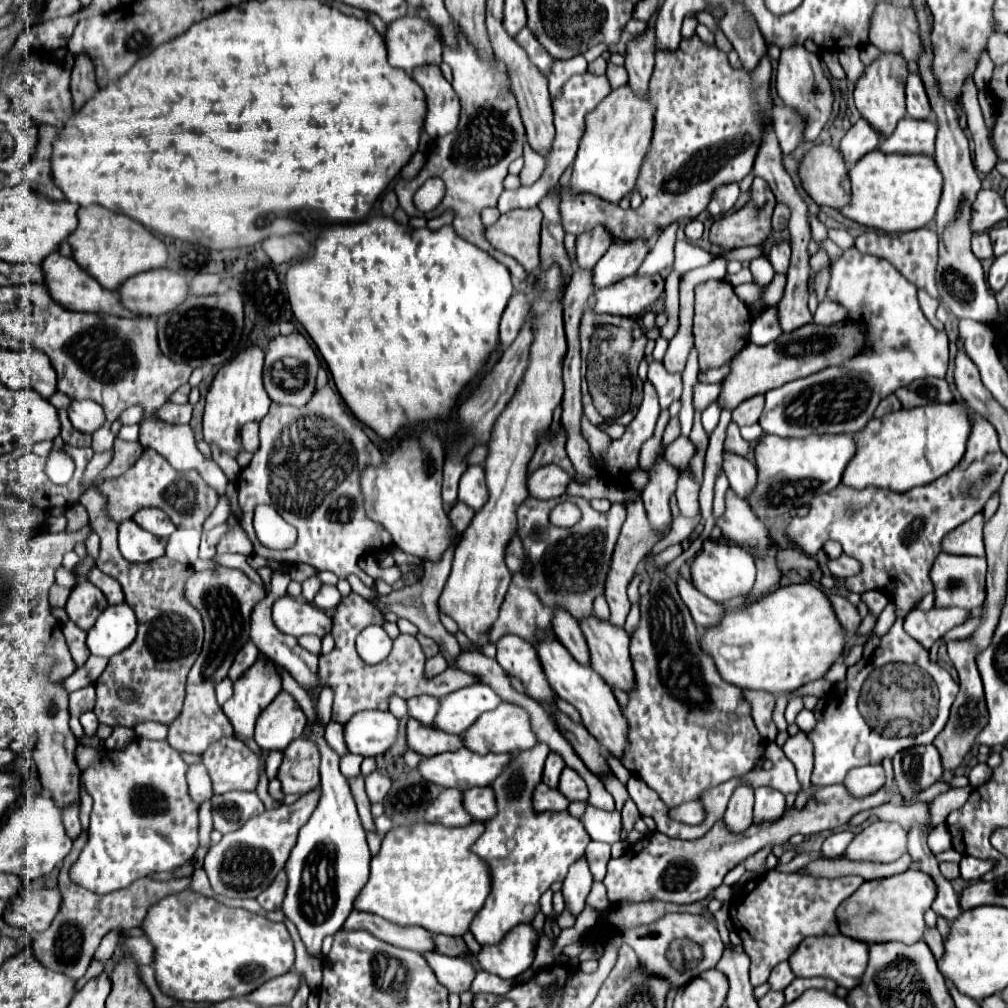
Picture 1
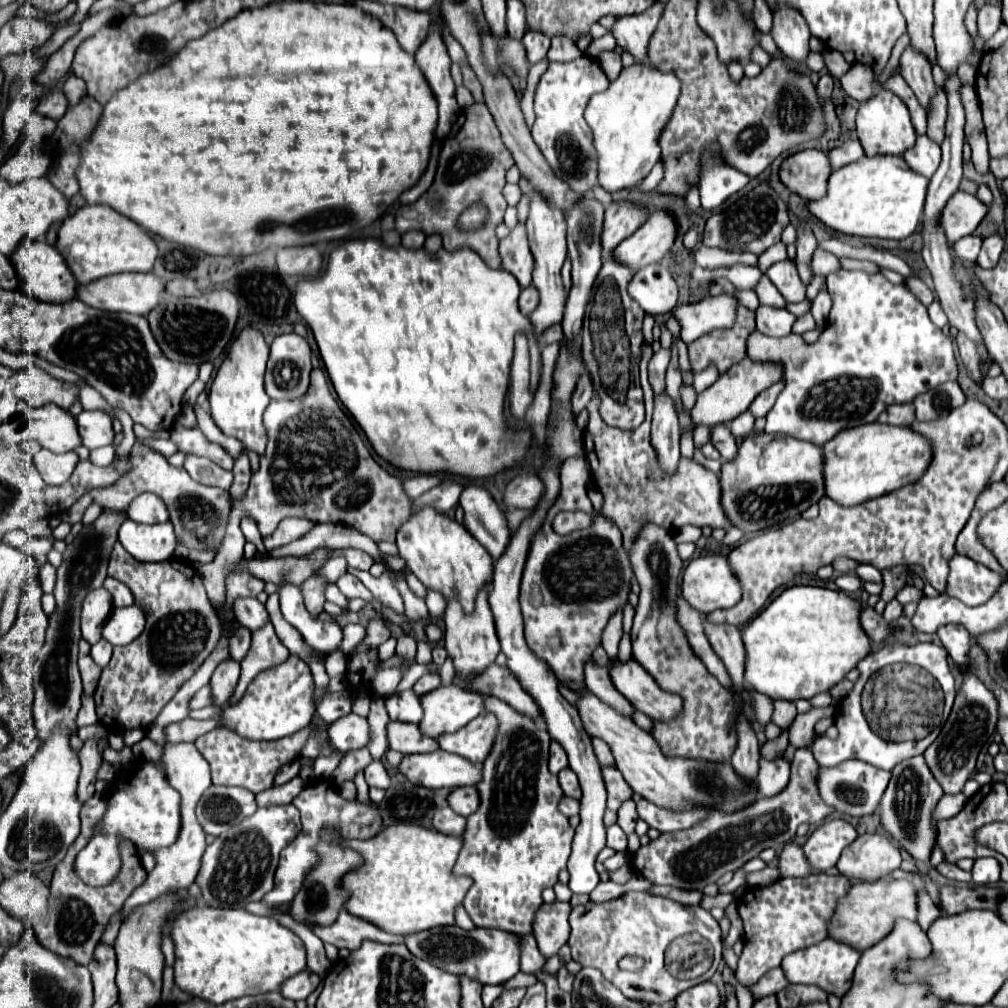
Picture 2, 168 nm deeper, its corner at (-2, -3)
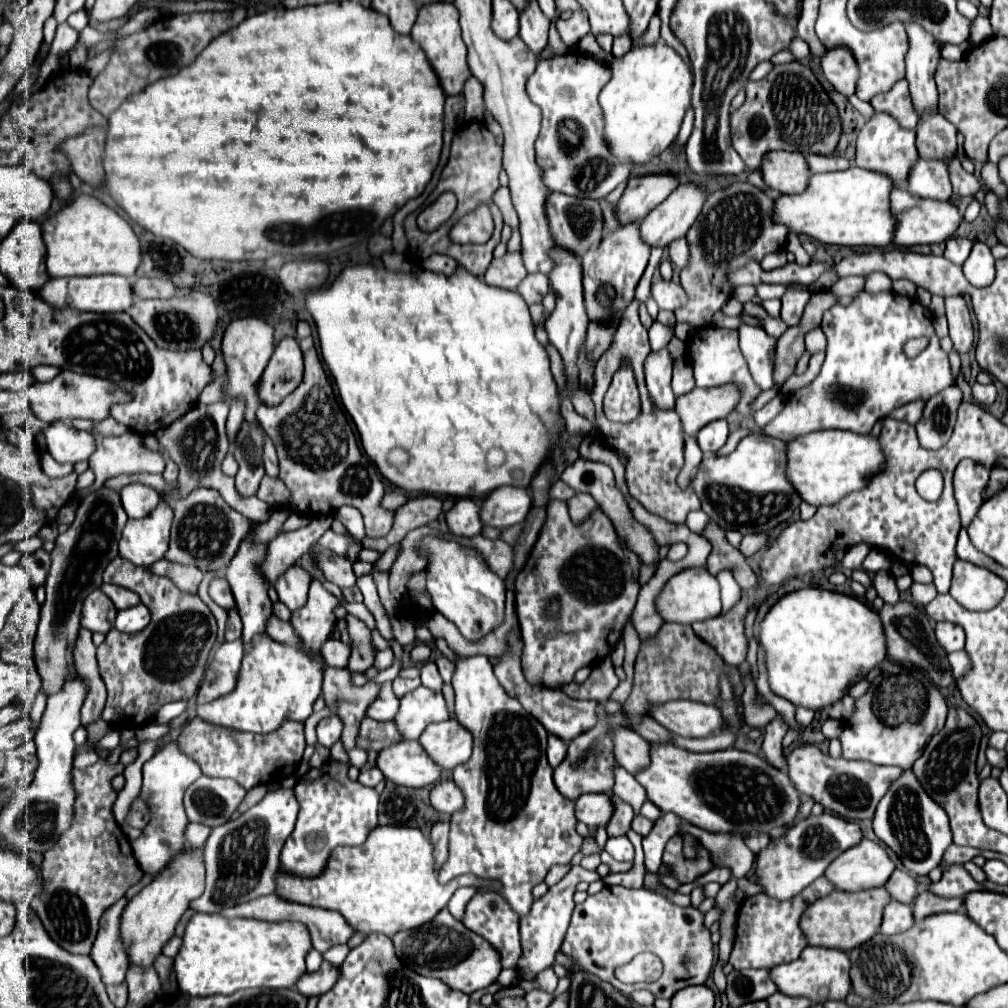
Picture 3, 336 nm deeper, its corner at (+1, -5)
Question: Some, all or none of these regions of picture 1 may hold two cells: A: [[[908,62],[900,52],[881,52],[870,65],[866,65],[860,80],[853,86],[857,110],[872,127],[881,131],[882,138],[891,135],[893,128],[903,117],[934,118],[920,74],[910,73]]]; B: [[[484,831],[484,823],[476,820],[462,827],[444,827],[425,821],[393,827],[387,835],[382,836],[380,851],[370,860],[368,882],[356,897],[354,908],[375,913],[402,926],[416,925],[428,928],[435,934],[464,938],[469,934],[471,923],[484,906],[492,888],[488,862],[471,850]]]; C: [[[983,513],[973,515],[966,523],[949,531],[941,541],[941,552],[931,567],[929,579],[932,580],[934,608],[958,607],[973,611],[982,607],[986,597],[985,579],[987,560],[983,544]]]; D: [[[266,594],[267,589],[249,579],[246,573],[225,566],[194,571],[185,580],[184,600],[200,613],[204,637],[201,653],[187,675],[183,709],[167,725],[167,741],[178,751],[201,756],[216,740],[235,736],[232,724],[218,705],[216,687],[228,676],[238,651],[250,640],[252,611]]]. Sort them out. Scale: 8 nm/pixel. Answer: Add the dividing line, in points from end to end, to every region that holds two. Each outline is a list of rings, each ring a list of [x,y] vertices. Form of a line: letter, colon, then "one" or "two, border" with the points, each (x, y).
A: two, border (910, 73), (905, 80), (904, 87), (904, 104), (907, 115)
B: one
C: two, border (941, 552), (963, 554), (984, 556)
D: one

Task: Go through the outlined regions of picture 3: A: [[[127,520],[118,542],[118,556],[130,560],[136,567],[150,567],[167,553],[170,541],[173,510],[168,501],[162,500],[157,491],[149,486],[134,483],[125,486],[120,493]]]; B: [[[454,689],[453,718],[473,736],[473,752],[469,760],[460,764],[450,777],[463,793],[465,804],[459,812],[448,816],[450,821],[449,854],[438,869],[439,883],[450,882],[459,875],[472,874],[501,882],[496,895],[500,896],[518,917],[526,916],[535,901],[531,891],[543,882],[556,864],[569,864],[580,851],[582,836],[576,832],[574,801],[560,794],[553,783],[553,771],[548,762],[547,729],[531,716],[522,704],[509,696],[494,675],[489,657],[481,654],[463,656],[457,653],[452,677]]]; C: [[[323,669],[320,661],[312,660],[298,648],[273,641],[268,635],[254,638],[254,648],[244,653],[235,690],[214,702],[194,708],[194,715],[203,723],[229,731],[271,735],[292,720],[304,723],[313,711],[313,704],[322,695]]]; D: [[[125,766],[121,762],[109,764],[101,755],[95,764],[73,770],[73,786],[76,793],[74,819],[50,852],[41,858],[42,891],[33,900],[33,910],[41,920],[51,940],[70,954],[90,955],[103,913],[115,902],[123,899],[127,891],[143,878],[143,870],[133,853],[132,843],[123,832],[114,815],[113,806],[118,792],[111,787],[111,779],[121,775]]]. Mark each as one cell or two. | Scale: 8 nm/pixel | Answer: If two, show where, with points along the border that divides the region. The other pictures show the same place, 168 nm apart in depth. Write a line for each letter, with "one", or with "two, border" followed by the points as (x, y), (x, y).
A: two, border (161, 498), (148, 515), (130, 519)
B: one
C: one
D: one

